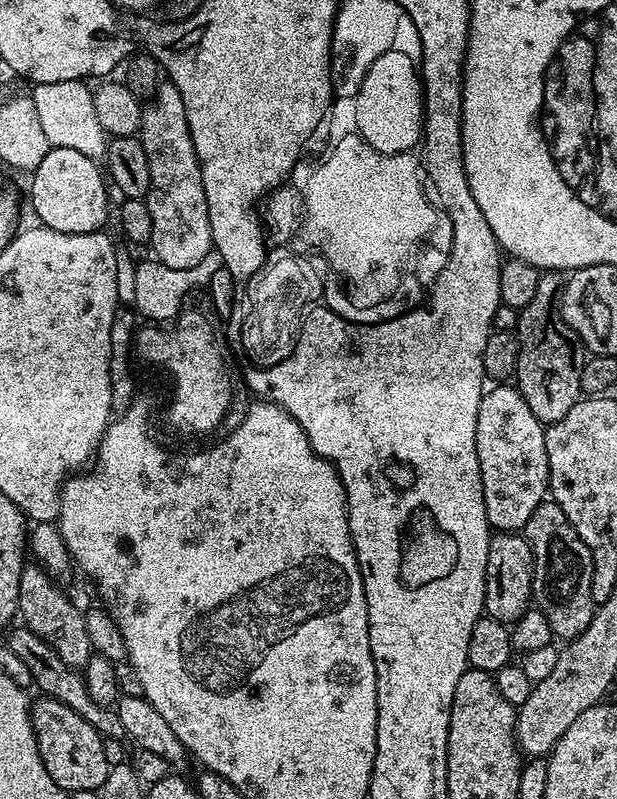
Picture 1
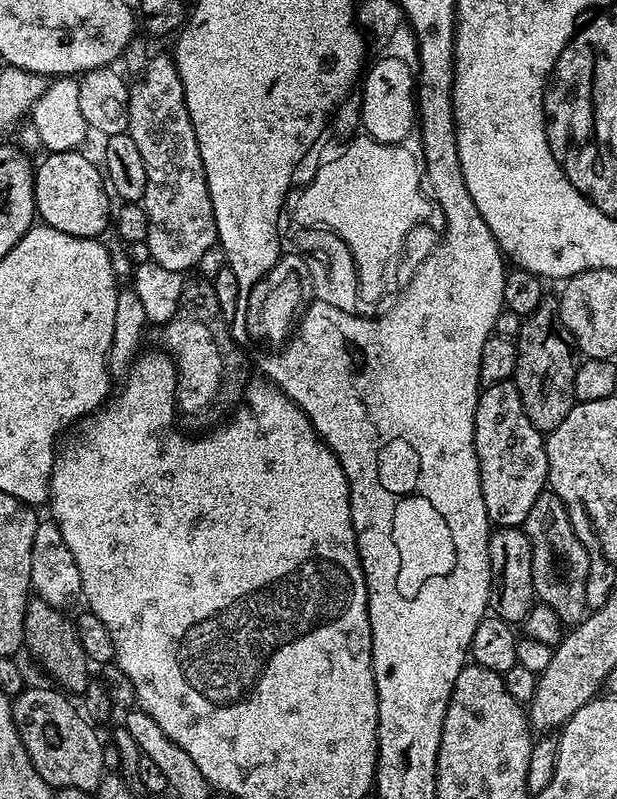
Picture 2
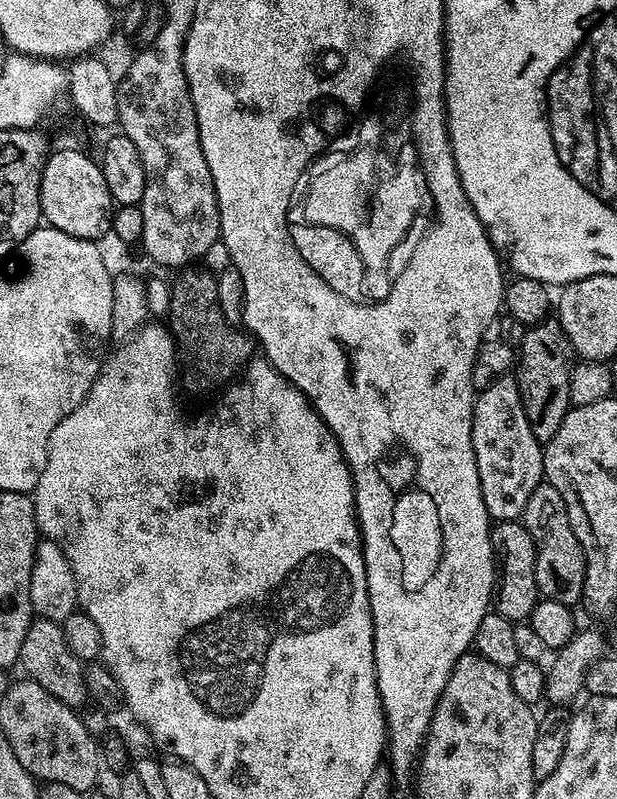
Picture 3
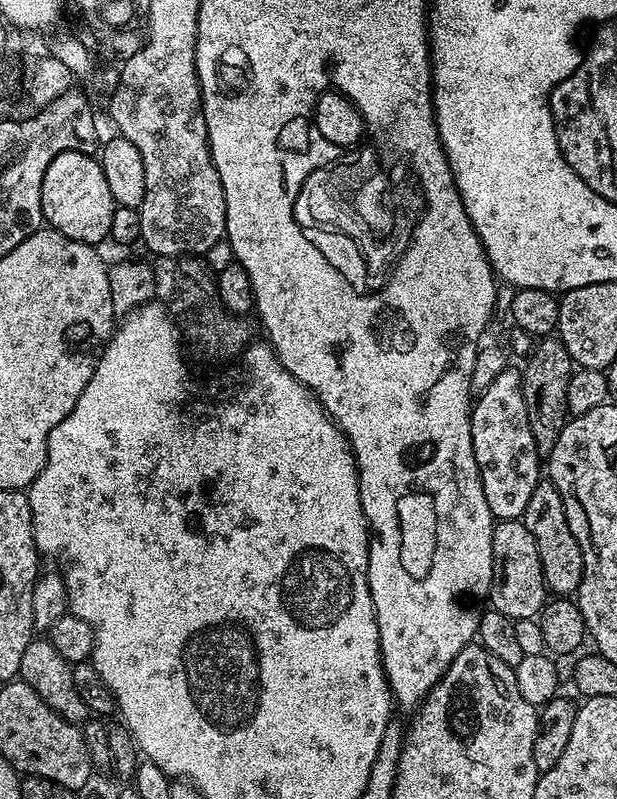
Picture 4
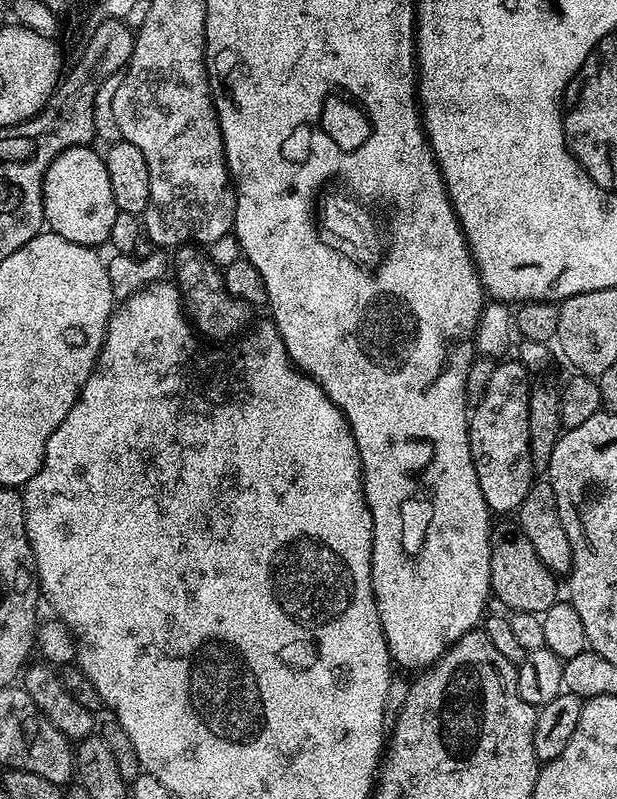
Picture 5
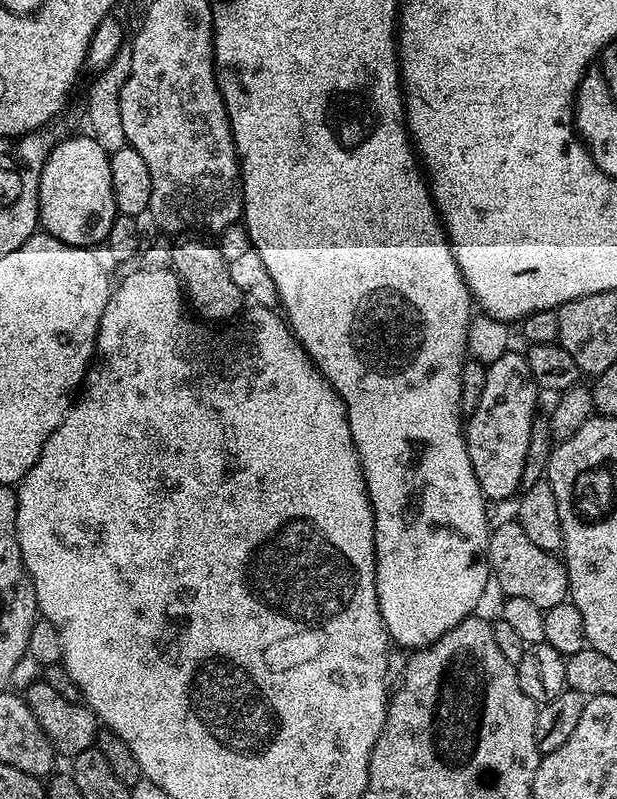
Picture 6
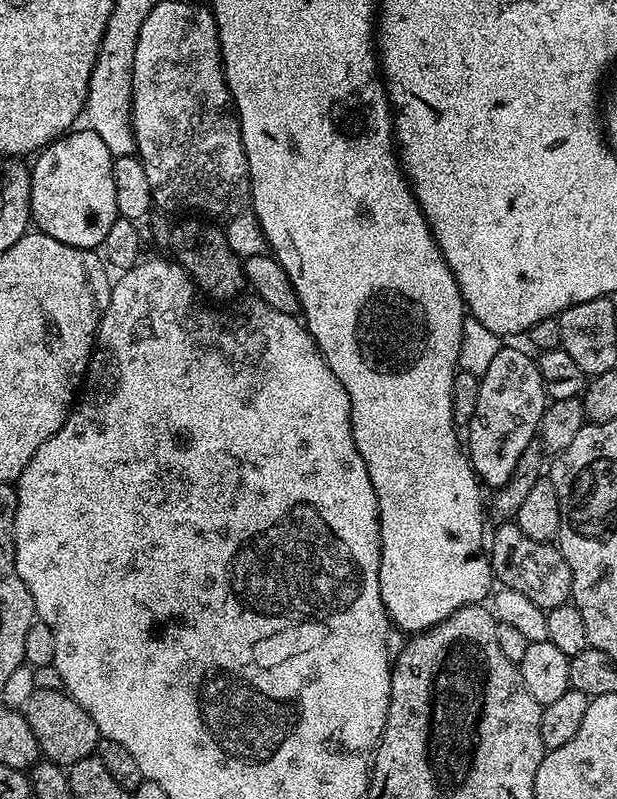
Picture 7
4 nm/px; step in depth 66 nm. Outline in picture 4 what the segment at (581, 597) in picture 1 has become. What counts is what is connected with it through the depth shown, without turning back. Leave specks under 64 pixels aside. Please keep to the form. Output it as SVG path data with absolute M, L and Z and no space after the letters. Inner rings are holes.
M541 479L540 484L534 486L534 494L530 494L530 502L526 502L522 519L526 530L534 534L538 558L542 558L542 574L549 593L556 598L571 597L580 589L584 577L582 550L578 546L578 538L574 538L574 530L570 530L570 522L566 522L562 494L558 494L551 480Z

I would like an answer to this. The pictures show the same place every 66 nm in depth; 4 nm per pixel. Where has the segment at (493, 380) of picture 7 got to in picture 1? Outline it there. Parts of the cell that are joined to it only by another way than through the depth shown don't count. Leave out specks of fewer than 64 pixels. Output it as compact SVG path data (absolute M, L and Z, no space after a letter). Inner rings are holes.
M508 382L492 387L485 391L478 406L476 427L482 494L489 525L496 532L514 532L524 529L530 514L538 510L549 491L546 428L534 418L534 410L526 406L519 388Z

